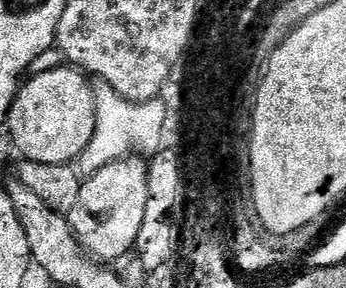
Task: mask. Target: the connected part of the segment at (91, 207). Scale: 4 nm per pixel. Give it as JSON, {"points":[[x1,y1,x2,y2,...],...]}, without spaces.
{"points":[[141,157,122,158,89,175,80,188,80,200,68,216,78,243,91,258,102,264,114,264,117,258,138,245,140,227,144,224,144,208,148,208,149,165]]}

